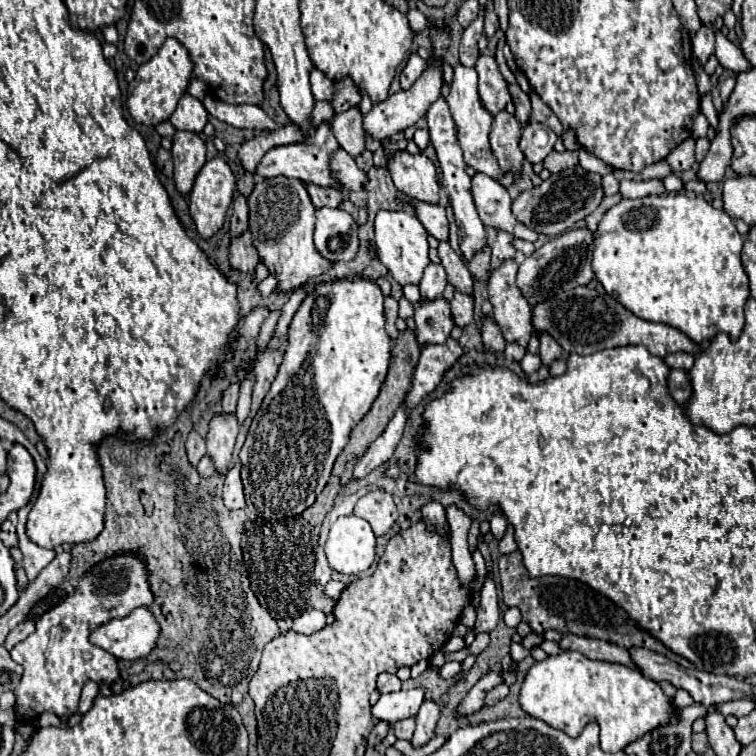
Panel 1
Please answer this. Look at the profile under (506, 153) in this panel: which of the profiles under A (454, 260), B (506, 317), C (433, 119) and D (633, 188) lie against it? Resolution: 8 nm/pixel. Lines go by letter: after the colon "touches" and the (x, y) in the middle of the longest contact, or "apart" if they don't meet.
A: apart
B: apart
C: apart
D: apart

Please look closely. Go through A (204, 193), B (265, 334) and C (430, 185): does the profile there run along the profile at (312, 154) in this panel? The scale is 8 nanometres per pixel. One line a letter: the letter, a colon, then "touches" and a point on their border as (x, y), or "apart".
A: apart
B: apart
C: apart

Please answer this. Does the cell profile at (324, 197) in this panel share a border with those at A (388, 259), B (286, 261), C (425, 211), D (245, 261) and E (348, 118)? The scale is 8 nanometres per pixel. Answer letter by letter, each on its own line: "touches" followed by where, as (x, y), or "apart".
A: apart
B: touches (309, 197)
C: apart
D: apart
E: apart

